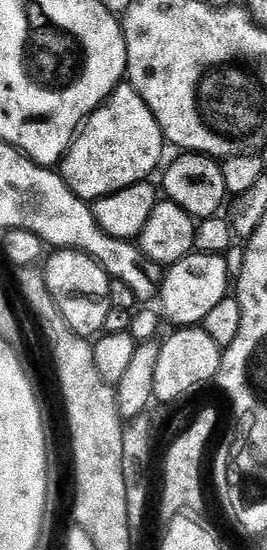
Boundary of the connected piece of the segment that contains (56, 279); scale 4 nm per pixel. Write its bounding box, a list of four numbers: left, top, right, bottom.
[44,249,111,340]

